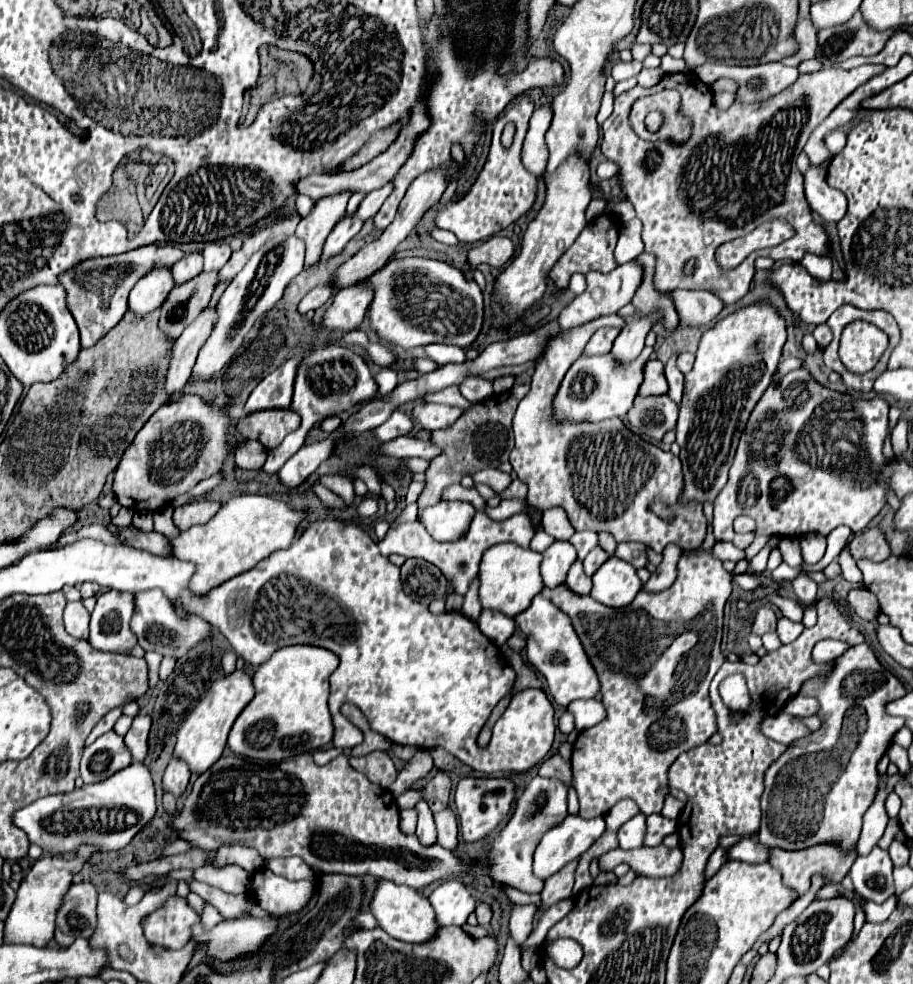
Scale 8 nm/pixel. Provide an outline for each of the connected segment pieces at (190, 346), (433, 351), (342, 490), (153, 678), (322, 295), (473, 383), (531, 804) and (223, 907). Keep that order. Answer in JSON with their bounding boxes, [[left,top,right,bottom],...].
[[165,307,217,393],[425,343,465,365],[321,477,355,507],[145,653,161,687],[297,285,335,315],[461,377,493,403],[487,779,567,893],[187,879,251,919]]

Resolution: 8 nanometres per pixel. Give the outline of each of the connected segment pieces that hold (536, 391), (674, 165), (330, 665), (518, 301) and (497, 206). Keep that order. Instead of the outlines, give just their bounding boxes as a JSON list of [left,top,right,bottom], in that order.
[[509,315,707,553],[601,65,885,305],[229,645,337,761],[493,155,591,323],[435,95,539,243]]

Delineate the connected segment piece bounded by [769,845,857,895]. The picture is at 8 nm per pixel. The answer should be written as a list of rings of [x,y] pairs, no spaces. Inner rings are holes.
[[[811,847],[803,851],[773,849],[769,863],[783,873],[783,883],[795,889],[799,895],[809,891],[811,877],[823,873],[831,883],[839,883],[851,869],[857,853],[841,855],[837,847]]]

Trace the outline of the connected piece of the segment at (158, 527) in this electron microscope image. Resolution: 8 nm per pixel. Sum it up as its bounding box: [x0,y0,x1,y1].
[153,507,180,538]

